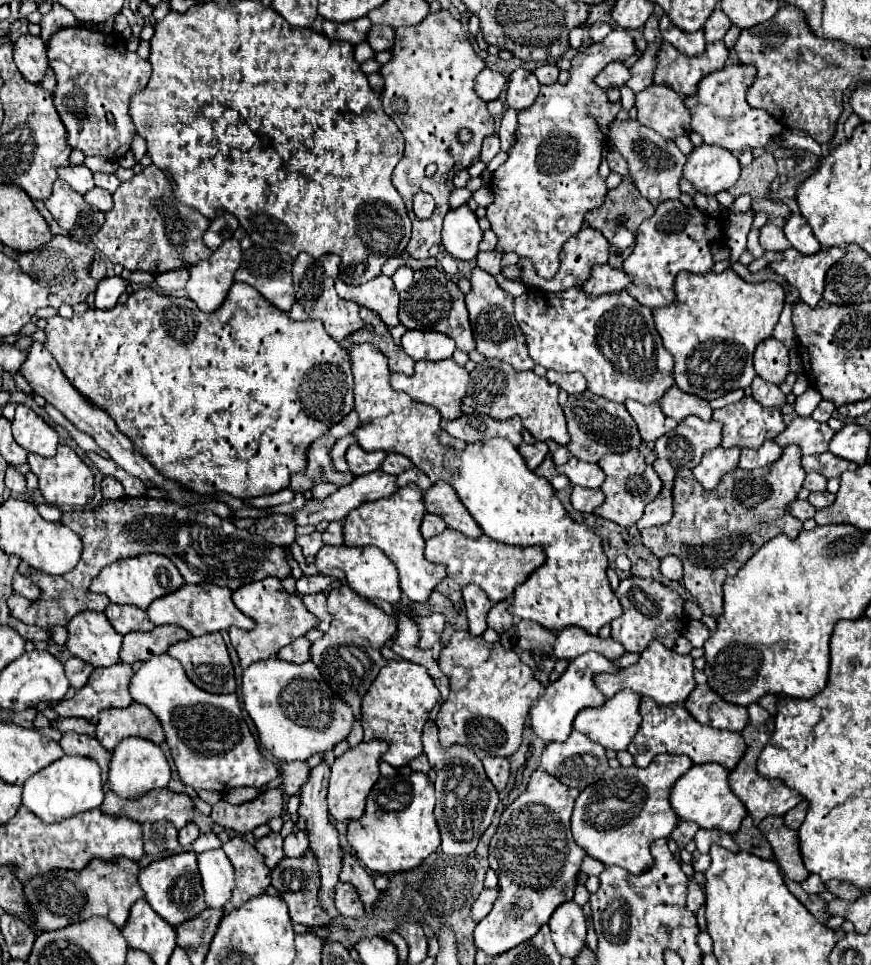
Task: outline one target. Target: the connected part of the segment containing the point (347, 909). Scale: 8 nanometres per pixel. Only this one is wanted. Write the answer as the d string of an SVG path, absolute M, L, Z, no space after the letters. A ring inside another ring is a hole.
M338 883L336 885L336 909L344 915L344 917L356 917L356 919L364 919L364 909L362 903L358 899L356 889L350 883Z

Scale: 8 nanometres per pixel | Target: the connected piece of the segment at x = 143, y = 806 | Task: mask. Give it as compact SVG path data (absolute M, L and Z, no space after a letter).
M168 787L148 791L140 799L122 799L114 791L106 791L100 811L108 815L128 817L138 823L154 823L164 819L170 821L176 829L182 829L192 821L194 803L186 793L174 793Z

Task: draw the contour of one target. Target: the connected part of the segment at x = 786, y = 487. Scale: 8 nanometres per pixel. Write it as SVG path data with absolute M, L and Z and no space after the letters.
M790 445L784 449L782 457L774 461L774 465L766 465L762 469L732 469L722 477L716 489L706 491L696 479L674 479L674 517L666 525L648 527L642 529L642 541L656 557L676 555L680 557L684 565L684 587L686 591L698 601L704 615L712 615L714 619L722 613L722 585L728 577L734 577L738 569L772 537L786 533L788 537L796 537L802 529L802 521L790 515L790 503L796 499L798 491L802 489L802 481L806 477L802 465L800 465L800 449L796 445Z

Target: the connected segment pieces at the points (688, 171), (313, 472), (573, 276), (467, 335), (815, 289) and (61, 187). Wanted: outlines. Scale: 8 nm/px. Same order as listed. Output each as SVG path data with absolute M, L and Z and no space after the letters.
M720 145L694 147L684 165L684 177L696 187L696 191L714 195L726 191L740 177L738 159Z
M326 433L310 445L306 473L292 475L290 485L288 485L296 495L310 491L312 487L316 487L324 481L334 483L336 487L344 487L344 485L350 485L350 481L356 479L356 475L350 473L350 471L340 473L340 471L334 469L334 463L332 463L332 457L330 457L330 449L332 449L334 443L336 443L334 437L330 437L330 433Z
M584 227L580 229L574 237L570 237L570 241L566 241L566 245L562 247L562 253L560 253L560 269L558 273L546 281L542 277L538 277L532 269L530 263L520 263L520 279L526 277L526 281L530 281L530 287L538 287L538 289L544 289L544 291L564 291L568 287L574 287L574 285L582 285L588 277L590 277L590 269L592 265L600 265L600 263L606 263L608 261L608 241L602 237L602 233L598 233L598 229L592 229L592 227Z
M438 267L420 269L414 273L414 283L400 299L400 323L406 329L420 329L420 331L442 331L450 335L456 341L456 347L470 353L476 349L468 311L464 305L464 293L458 289L458 285Z
M830 247L820 249L816 255L802 255L796 249L782 251L784 259L774 261L770 269L800 291L800 299L808 303L810 307L816 307L816 303L822 299L824 291L824 277L826 271L844 255L844 249Z
M56 179L52 195L44 203L62 229L72 231L76 227L70 237L80 243L88 243L90 235L104 223L104 213L94 211L88 203L84 203L82 195L74 193L74 189L70 189L70 185L62 179Z

